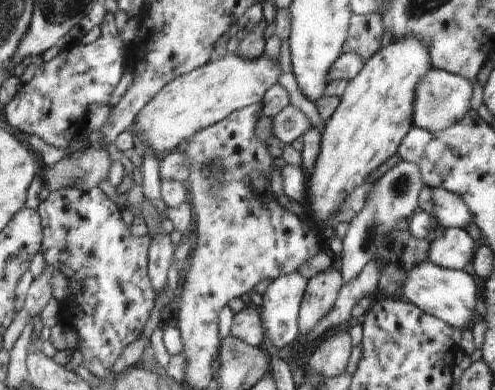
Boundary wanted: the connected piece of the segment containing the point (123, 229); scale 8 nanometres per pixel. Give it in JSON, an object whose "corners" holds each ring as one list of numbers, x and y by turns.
{"corners":[[63,187,50,193,48,199,41,202,38,211,41,213,43,226,46,229,42,254,48,266,60,269,69,278,81,274,83,294,81,294,79,306,81,306,81,314,87,314,87,316,79,316,77,332,80,340,82,342,85,340,87,344,83,344,78,350,83,353,85,362,95,359,99,360,104,367,113,368,125,349,145,334,152,314,157,308,161,308,158,292,149,276,149,266,131,266,131,272,129,272,127,270,129,266,123,264,133,238,131,228,135,228,135,236,148,234,144,217,136,213,132,224,128,226,123,220,123,208,99,187,91,190]]}

